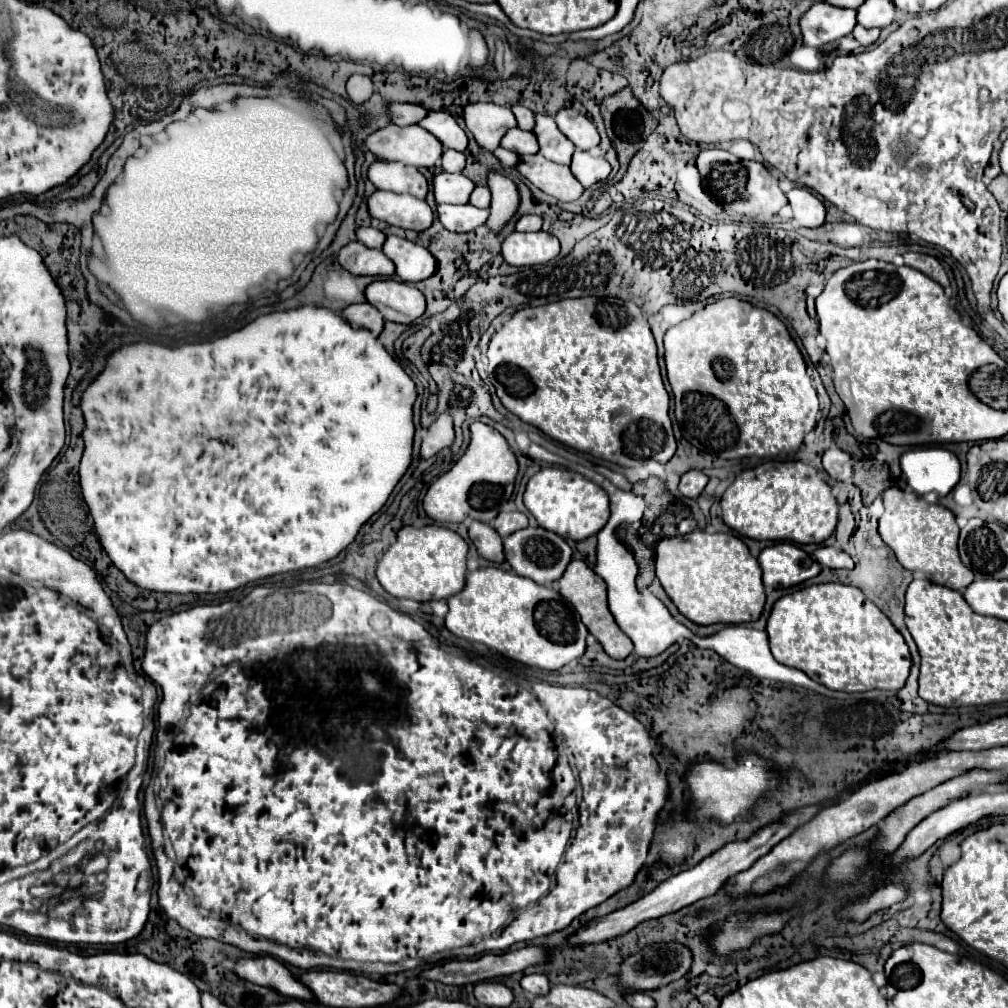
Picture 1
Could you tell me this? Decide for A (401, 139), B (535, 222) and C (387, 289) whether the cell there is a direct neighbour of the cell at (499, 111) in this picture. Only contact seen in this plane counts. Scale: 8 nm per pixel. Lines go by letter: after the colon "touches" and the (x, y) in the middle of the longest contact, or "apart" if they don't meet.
A: apart
B: apart
C: apart

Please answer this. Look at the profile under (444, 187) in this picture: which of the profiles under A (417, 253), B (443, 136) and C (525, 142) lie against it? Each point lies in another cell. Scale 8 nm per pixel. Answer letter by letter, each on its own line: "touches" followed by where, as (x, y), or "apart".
A: apart
B: apart
C: apart

